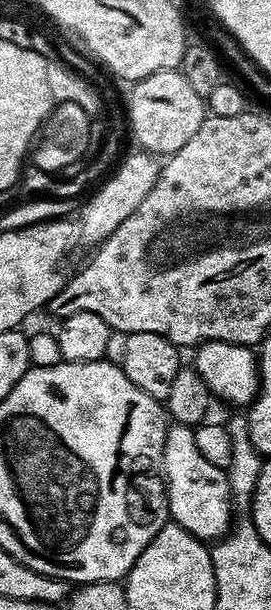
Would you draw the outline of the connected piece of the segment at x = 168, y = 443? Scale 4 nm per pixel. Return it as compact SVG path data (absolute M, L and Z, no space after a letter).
M174 423L167 428L161 470L173 524L184 527L184 531L207 543L217 542L230 532L232 494L227 470L204 459L203 453L196 447L196 435L191 426Z

